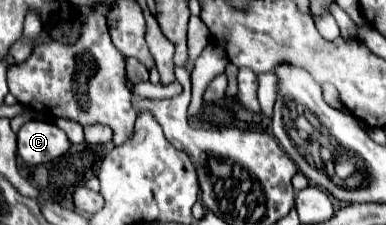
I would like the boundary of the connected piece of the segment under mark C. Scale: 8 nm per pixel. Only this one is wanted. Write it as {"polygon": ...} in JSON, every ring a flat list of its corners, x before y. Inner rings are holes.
{"polygon":[[28,121,18,131,18,155,26,165,42,165,70,149,66,133,50,121]]}

